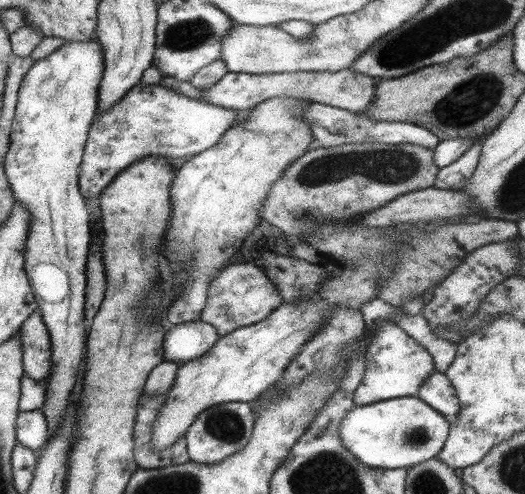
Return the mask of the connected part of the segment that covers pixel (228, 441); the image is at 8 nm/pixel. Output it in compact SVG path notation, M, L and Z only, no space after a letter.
M225 403L213 405L189 426L185 435L186 449L190 462L213 465L239 452L252 434L254 415L250 403Z

